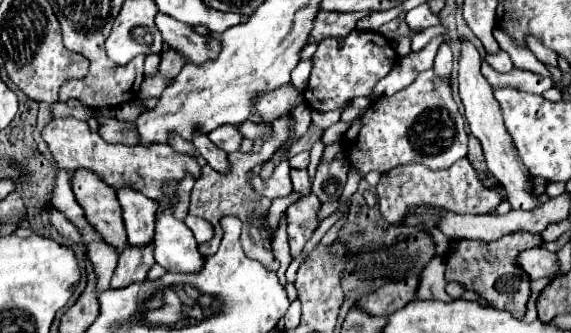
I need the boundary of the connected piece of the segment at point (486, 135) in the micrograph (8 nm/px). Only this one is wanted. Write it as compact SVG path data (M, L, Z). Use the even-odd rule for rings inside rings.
M462 41L462 57L460 57L460 73L458 73L458 83L460 83L460 99L464 103L464 113L466 113L466 121L470 125L470 131L474 137L480 139L484 155L486 155L486 163L488 169L494 173L494 177L502 183L502 187L506 189L506 199L512 205L512 209L536 209L540 205L538 195L534 195L534 187L530 183L530 175L528 169L524 167L516 147L512 147L512 139L508 139L508 131L504 127L504 119L502 119L502 111L500 105L496 103L494 95L492 95L492 87L490 83L482 77L480 73L480 55L476 51L476 47L470 41Z

